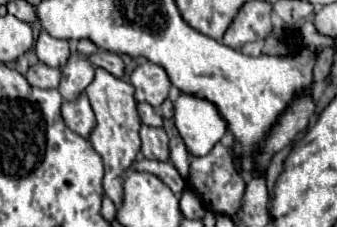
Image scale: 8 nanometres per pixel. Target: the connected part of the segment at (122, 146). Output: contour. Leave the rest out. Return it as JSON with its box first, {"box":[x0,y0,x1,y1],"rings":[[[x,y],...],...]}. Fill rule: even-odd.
{"box":[86,67,140,205],"rings":[[[96,67],[94,81],[86,87],[86,95],[90,99],[90,107],[96,115],[96,127],[90,133],[90,143],[100,153],[104,161],[104,195],[110,197],[118,205],[118,197],[122,197],[122,173],[132,165],[136,159],[136,153],[140,151],[138,141],[138,129],[140,129],[140,117],[136,111],[136,99],[134,99],[134,87],[114,75],[110,75],[106,69]]]}

